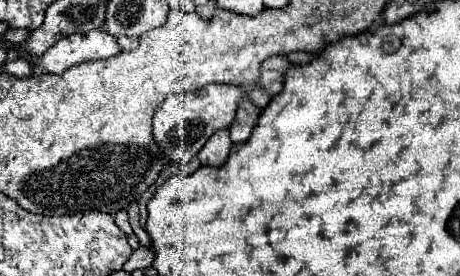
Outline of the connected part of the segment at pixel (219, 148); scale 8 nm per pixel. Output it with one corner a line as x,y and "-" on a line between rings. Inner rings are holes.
218,130
206,144
204,148
198,152
198,158
202,162
202,166
222,166
230,154
232,148
232,140
228,130

